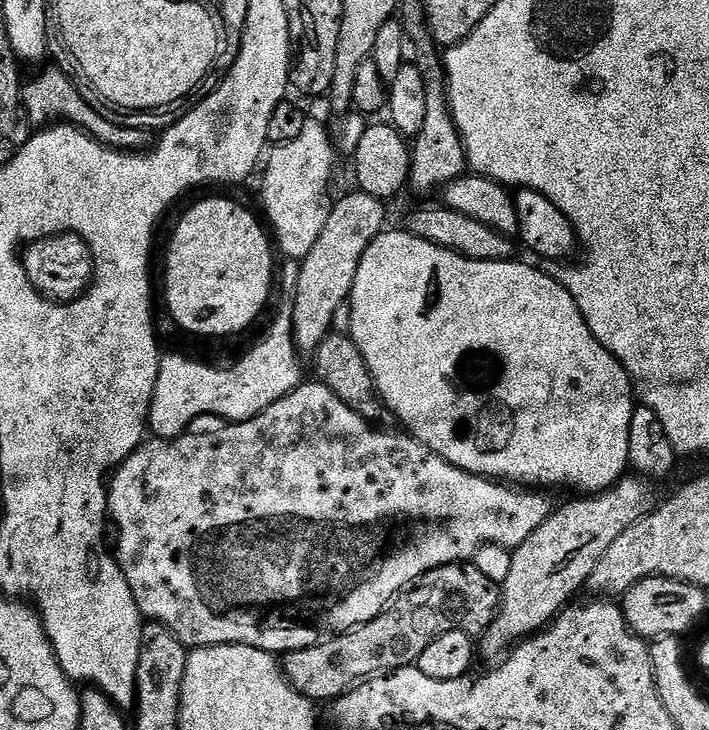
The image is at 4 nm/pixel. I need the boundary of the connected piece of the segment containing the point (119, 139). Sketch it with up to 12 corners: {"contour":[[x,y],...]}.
{"contour":[[57,66],[23,85],[36,126],[75,124],[122,152],[149,147],[127,128],[88,104]]}

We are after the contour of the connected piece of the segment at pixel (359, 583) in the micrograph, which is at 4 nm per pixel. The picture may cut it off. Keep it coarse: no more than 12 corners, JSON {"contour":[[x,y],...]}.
{"contour":[[319,382],[111,473],[189,649],[349,632],[543,491]]}

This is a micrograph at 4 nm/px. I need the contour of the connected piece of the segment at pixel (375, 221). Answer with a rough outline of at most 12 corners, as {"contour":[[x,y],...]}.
{"contour":[[385,201],[333,203],[298,264],[297,352],[315,357],[349,303],[358,262],[386,228]]}

